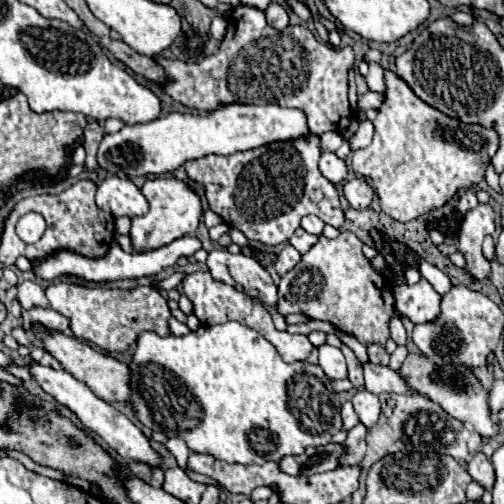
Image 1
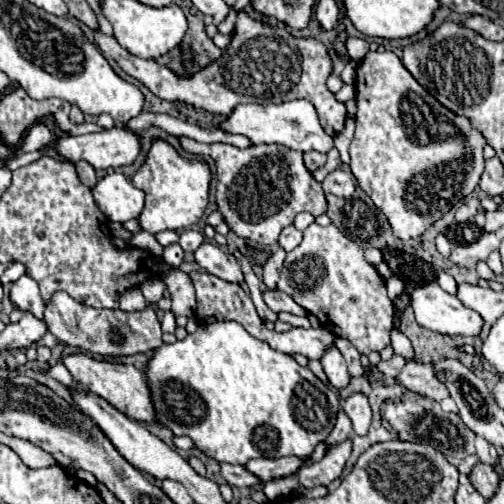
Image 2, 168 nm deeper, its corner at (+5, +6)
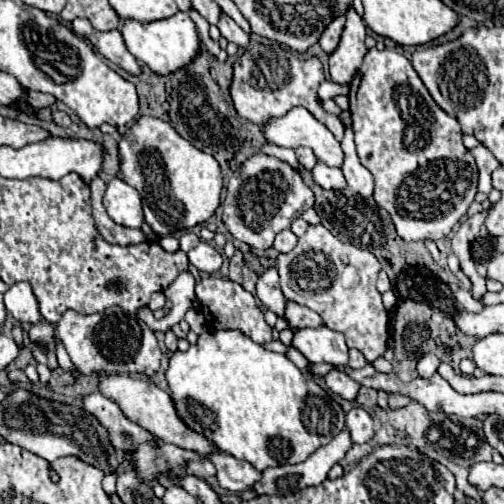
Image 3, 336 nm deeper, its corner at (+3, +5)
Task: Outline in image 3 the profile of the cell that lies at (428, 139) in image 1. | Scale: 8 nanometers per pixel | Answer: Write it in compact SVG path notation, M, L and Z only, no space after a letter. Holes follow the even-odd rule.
M392 49L366 53L348 97L360 163L372 173L374 201L390 213L396 233L404 241L446 237L468 211L478 185L476 159L462 143L458 119L436 105L410 61Z

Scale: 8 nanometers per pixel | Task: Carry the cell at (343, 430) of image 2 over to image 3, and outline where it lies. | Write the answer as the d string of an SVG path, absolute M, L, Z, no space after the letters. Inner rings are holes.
M342 429L326 447L320 447L304 463L266 469L262 473L262 479L254 485L254 491L258 495L284 495L290 491L302 491L310 485L320 485L332 465L340 463L346 457L350 447L350 431Z

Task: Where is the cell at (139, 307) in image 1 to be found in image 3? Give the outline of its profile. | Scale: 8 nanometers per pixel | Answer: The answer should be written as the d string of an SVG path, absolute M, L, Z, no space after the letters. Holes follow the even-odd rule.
M118 307L94 315L82 315L74 309L68 309L56 323L56 335L62 339L74 367L86 375L138 371L152 377L160 369L162 351L154 331L144 321L132 319Z

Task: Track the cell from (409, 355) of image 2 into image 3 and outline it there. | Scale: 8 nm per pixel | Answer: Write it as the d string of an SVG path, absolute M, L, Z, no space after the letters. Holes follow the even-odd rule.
M432 353L422 355L422 357L418 359L418 363L416 363L416 371L418 371L418 375L420 375L422 379L428 379L428 377L432 377L432 375L436 373L438 363L440 363L440 361L438 361L436 355L432 355Z

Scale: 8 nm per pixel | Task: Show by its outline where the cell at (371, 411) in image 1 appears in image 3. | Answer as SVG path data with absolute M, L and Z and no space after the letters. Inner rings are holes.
M354 407L346 413L346 427L354 443L368 443L374 437L372 423L372 415L362 407Z

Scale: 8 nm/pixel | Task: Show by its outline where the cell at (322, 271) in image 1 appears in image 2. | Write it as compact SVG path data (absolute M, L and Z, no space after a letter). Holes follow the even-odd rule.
M314 222L304 230L304 240L286 254L278 290L314 314L328 332L350 340L360 354L380 352L390 346L394 304L386 294L384 280L376 268L366 262L362 248L346 238L334 224L318 226Z

